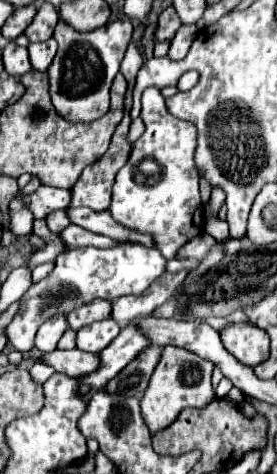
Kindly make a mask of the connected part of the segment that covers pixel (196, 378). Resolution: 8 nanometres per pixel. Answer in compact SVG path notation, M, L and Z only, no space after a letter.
M177 346L163 348L161 362L157 364L157 368L151 376L151 382L141 398L141 414L143 414L143 420L145 420L151 436L155 432L171 426L183 408L207 406L215 398L215 392L211 388L213 368L215 366L209 360L203 360L193 352L181 350Z

